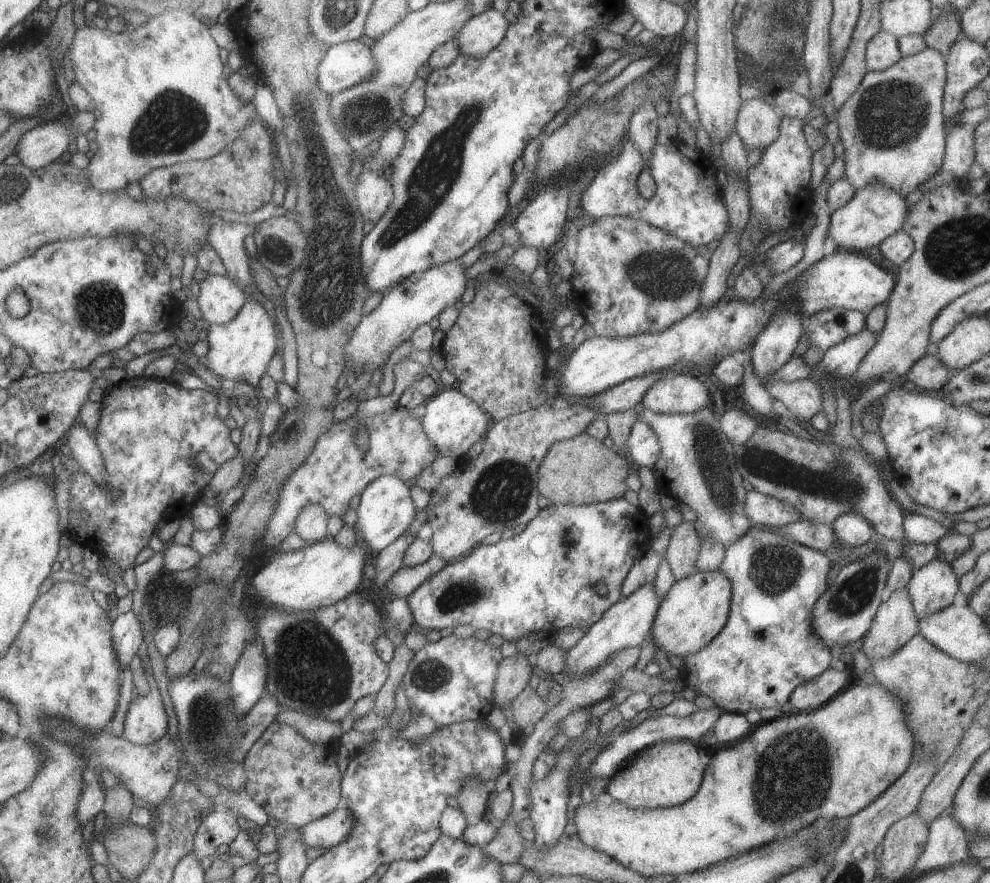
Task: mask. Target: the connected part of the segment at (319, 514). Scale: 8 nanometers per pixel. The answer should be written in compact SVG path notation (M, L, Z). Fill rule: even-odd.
M312 503L304 505L298 513L294 530L306 542L307 546L318 543L326 538L326 525L329 514L320 506Z

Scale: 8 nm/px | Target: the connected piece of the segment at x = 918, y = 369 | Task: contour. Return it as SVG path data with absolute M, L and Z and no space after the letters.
M926 354L912 365L907 377L924 391L940 393L952 373L936 355Z

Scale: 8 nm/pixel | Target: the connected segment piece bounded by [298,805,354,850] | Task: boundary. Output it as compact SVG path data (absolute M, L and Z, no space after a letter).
M338 806L326 816L313 820L310 824L300 827L301 841L307 846L320 846L329 849L340 844L352 830L353 814L348 807Z

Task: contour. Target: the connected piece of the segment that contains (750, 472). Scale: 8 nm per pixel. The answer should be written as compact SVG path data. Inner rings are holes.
M758 427L754 434L744 443L735 447L736 466L743 476L748 480L756 491L765 495L773 496L781 501L789 502L796 507L804 519L833 523L839 516L847 512L860 513L876 529L877 536L904 543L906 533L903 520L907 513L897 502L891 491L883 484L883 474L876 470L875 465L870 465L864 457L865 452L856 453L852 449L844 449L836 445L822 443L822 437L817 434L816 439L802 439L801 437L785 434L783 431L772 431L768 427Z

